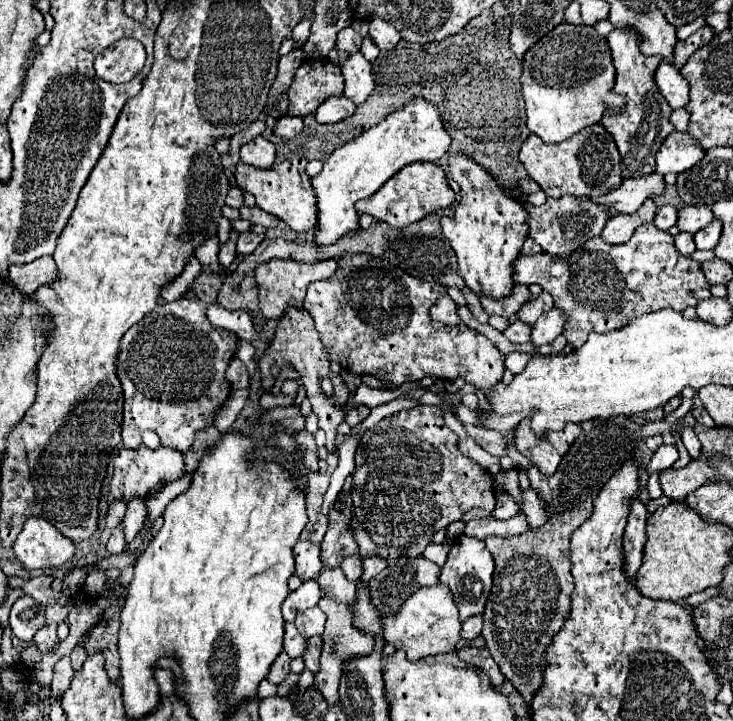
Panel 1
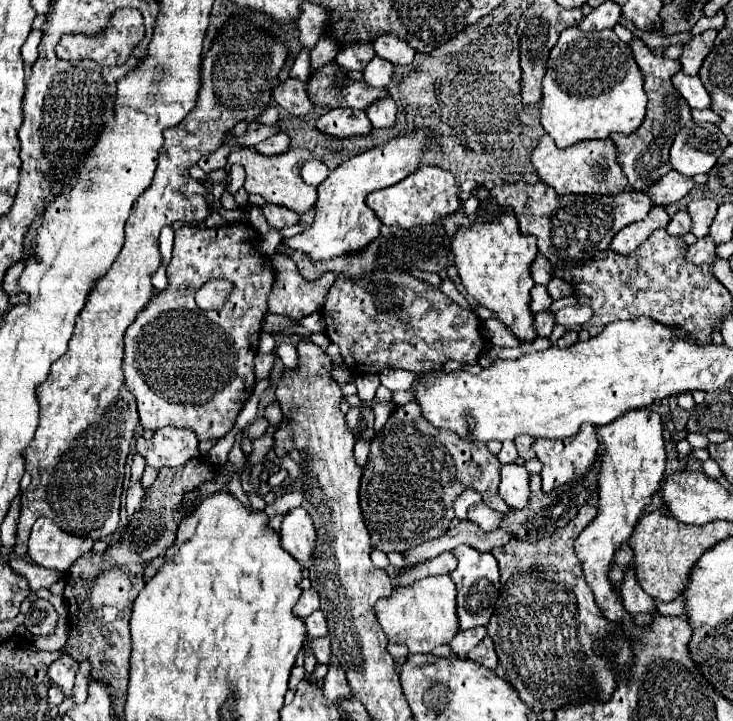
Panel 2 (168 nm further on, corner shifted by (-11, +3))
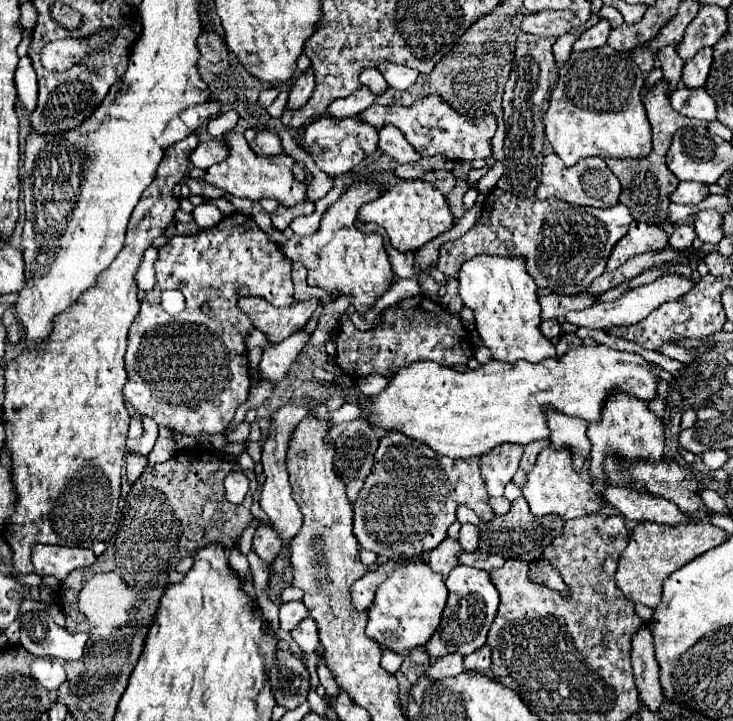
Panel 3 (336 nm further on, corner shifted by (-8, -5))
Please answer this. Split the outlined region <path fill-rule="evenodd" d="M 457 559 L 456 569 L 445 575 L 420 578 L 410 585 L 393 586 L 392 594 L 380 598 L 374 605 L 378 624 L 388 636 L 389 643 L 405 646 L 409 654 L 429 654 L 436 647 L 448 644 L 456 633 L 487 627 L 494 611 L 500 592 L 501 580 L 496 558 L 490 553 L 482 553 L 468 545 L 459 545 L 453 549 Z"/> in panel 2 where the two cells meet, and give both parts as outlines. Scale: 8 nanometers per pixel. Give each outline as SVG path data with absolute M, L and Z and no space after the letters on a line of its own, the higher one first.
M459 545L453 549L457 559L456 569L452 570L450 577L457 589L456 615L459 632L487 627L494 611L494 606L500 592L501 580L496 558L490 553L482 553L468 545Z
M450 574L435 575L420 578L410 585L393 586L392 594L386 598L380 598L374 605L378 624L388 636L389 643L405 646L409 654L429 654L436 647L448 644L459 633L456 615L457 589Z

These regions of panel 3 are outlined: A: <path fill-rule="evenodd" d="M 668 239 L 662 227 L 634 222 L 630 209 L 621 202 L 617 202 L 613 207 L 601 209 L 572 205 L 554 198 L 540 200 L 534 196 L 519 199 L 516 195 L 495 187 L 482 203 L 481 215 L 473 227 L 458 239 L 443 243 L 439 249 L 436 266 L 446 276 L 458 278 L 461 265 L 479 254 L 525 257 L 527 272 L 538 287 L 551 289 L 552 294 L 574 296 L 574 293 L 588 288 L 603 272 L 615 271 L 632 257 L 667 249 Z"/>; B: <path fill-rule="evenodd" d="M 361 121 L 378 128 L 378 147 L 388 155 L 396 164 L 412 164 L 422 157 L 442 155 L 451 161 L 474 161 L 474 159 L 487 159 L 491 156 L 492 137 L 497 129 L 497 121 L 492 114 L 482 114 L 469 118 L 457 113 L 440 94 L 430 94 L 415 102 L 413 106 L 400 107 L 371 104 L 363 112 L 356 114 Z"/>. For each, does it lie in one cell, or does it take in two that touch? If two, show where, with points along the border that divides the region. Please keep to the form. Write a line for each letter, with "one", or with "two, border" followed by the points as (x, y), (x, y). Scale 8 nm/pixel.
A: two, border (634, 222), (612, 247), (605, 263), (606, 271)
B: two, border (378, 128), (386, 124), (392, 124), (422, 156)

